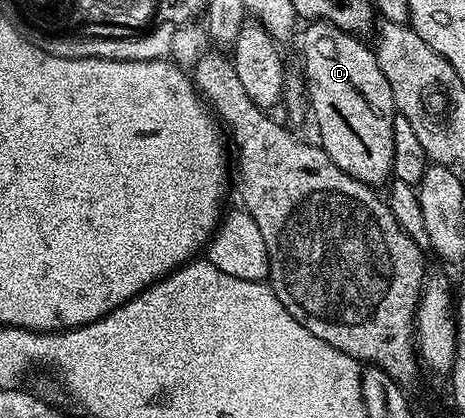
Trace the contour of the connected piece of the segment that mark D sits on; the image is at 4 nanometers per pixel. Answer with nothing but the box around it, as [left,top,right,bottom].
[301,20,395,186]

